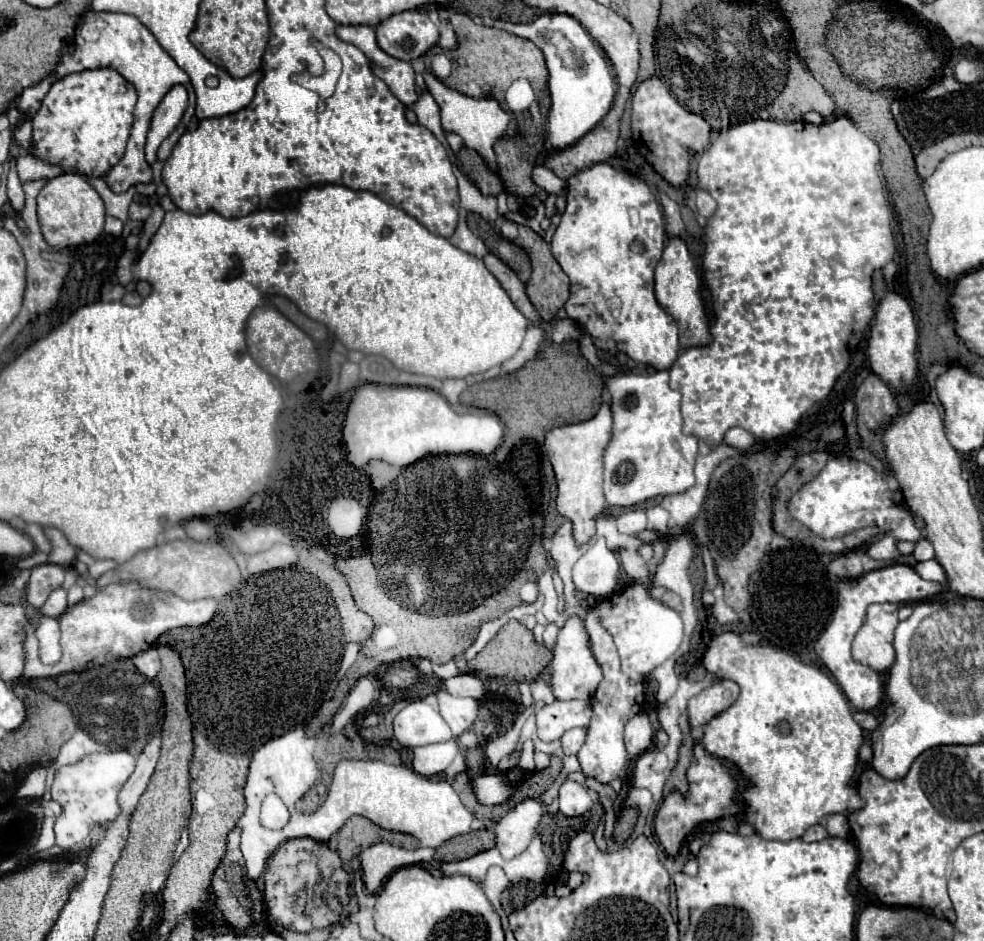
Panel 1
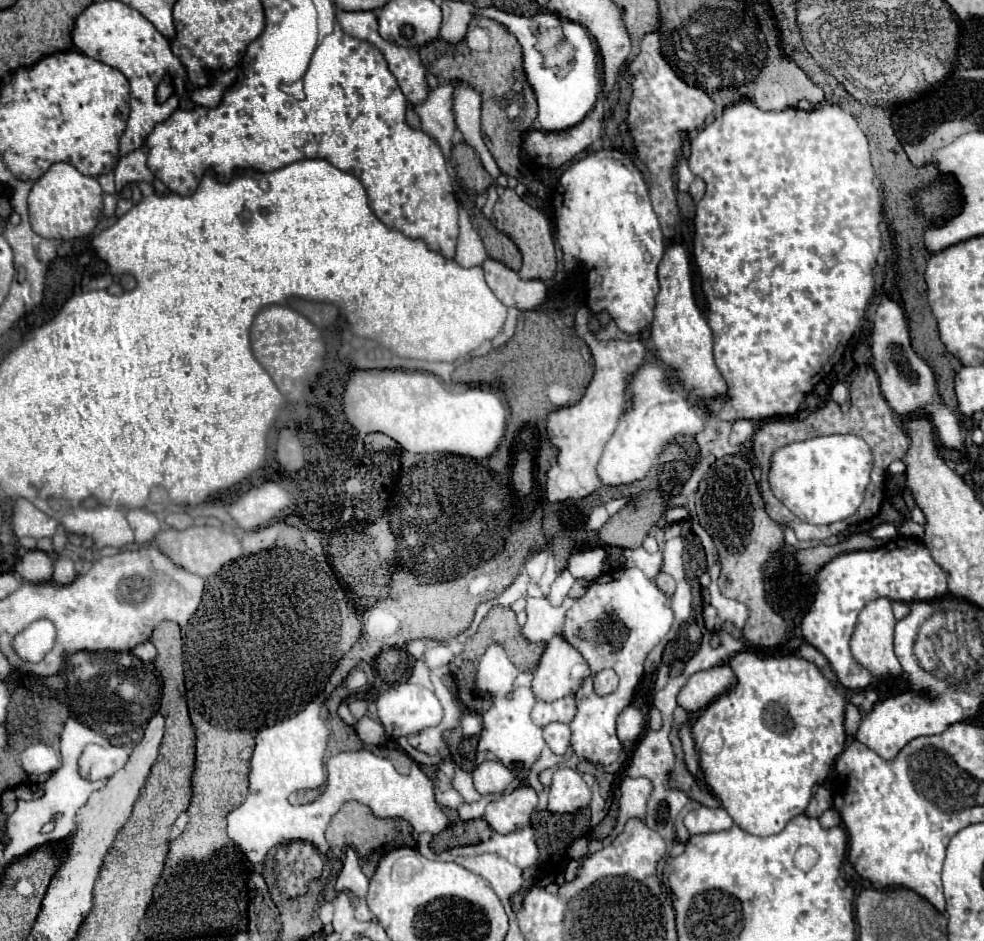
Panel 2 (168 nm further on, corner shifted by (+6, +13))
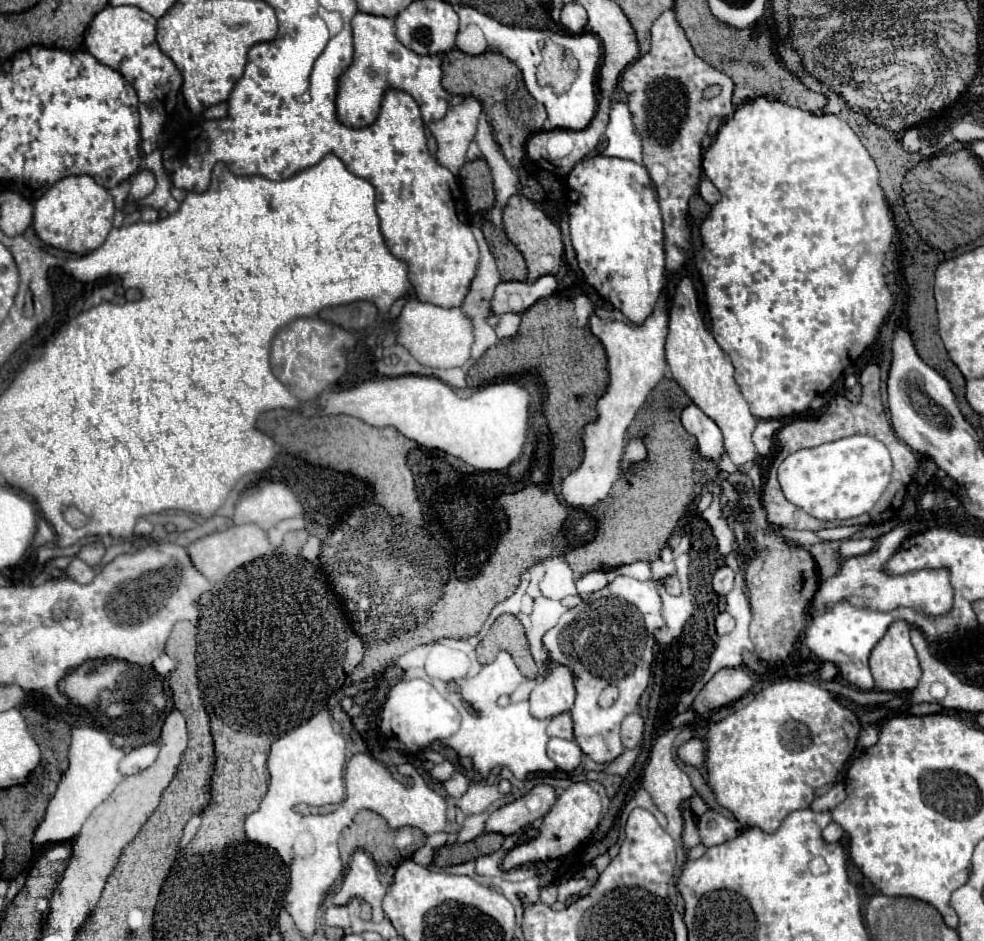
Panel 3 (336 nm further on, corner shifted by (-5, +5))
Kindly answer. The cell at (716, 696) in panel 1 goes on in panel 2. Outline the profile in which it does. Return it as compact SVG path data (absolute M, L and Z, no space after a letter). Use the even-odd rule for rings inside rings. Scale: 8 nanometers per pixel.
M727 664L693 674L677 696L677 704L687 712L697 712L705 708L711 700L723 694L735 682L733 670Z

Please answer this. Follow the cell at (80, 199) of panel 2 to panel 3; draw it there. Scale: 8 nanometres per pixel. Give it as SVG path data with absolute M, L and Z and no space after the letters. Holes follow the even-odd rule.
M66 176L36 200L32 226L44 244L74 254L86 254L104 244L112 228L112 218L114 200L106 188L98 186L92 176Z

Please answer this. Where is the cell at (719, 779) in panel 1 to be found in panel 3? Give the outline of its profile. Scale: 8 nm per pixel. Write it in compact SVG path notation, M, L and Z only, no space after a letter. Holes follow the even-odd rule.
M698 738L688 740L686 744L682 744L682 746L678 748L678 758L680 758L684 764L702 768L702 764L704 764L704 746L702 746L702 742L700 742Z

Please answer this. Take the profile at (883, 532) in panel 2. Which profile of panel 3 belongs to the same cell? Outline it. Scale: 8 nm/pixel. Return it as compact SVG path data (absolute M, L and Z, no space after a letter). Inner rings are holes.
M848 538L848 540L842 540L842 546L838 548L838 554L842 558L850 558L850 556L860 556L860 554L866 554L870 552L872 548L876 546L874 540L870 538Z

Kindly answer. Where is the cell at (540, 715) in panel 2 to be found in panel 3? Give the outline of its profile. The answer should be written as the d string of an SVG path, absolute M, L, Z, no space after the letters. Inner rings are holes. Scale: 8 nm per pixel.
M560 714L548 722L548 736L550 738L556 736L556 738L564 738L564 740L574 740L570 714Z

